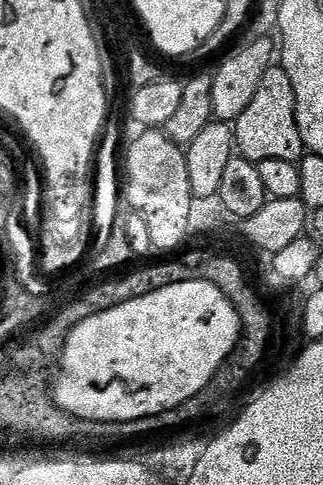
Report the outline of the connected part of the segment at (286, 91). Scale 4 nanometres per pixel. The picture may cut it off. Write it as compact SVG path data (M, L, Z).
M274 65L263 73L263 81L259 81L259 90L255 92L251 105L247 105L235 120L235 147L240 158L250 159L255 164L263 161L297 163L306 154L307 148L297 124L295 89L284 67Z

